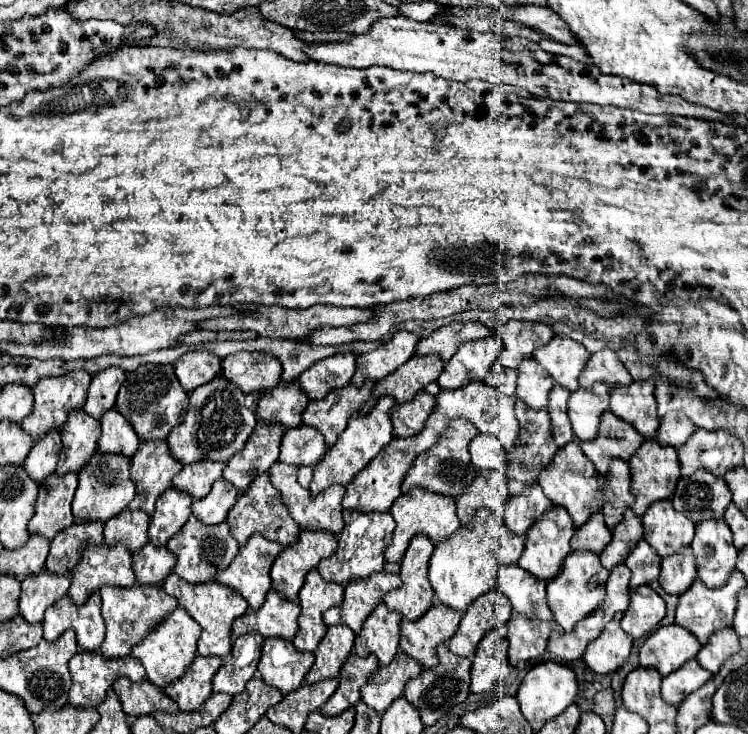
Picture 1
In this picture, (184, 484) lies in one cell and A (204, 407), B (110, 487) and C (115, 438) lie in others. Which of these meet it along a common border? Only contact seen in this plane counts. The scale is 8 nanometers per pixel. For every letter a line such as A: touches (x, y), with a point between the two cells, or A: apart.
A: touches (204, 459)
B: apart
C: apart

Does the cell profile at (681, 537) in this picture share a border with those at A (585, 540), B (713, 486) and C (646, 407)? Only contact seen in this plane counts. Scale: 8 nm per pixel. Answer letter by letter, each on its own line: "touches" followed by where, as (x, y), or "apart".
A: apart
B: touches (681, 512)
C: apart

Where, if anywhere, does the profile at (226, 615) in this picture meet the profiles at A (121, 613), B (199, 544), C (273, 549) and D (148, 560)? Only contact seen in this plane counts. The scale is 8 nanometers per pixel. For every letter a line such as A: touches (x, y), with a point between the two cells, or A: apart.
A: touches (170, 594)
B: touches (191, 582)
C: touches (235, 590)
D: touches (165, 577)

